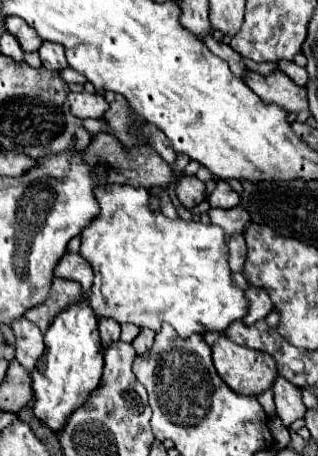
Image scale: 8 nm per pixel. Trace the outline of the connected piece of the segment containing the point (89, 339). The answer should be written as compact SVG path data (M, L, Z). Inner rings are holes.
M88 299L78 301L64 309L54 323L48 327L44 335L46 351L38 359L32 377L32 391L34 391L34 405L32 411L38 421L42 421L54 433L64 429L68 415L82 407L94 387L98 387L102 377L102 343L98 333L98 319L88 305Z

